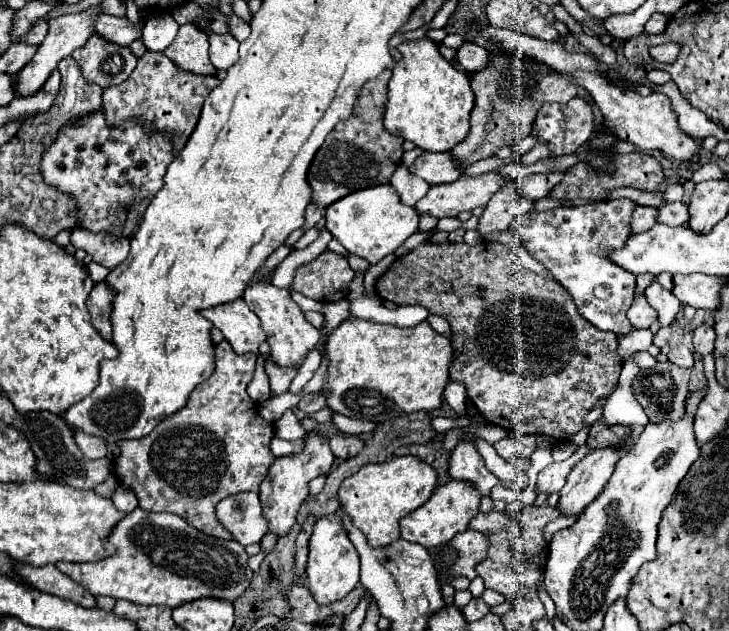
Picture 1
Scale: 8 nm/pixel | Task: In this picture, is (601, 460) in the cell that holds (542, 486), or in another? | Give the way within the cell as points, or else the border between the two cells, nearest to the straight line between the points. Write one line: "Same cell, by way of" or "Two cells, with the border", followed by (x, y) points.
Two cells, with the border (559, 492), (565, 486), (567, 476), (577, 465), (577, 462), (580, 462), (590, 451)

